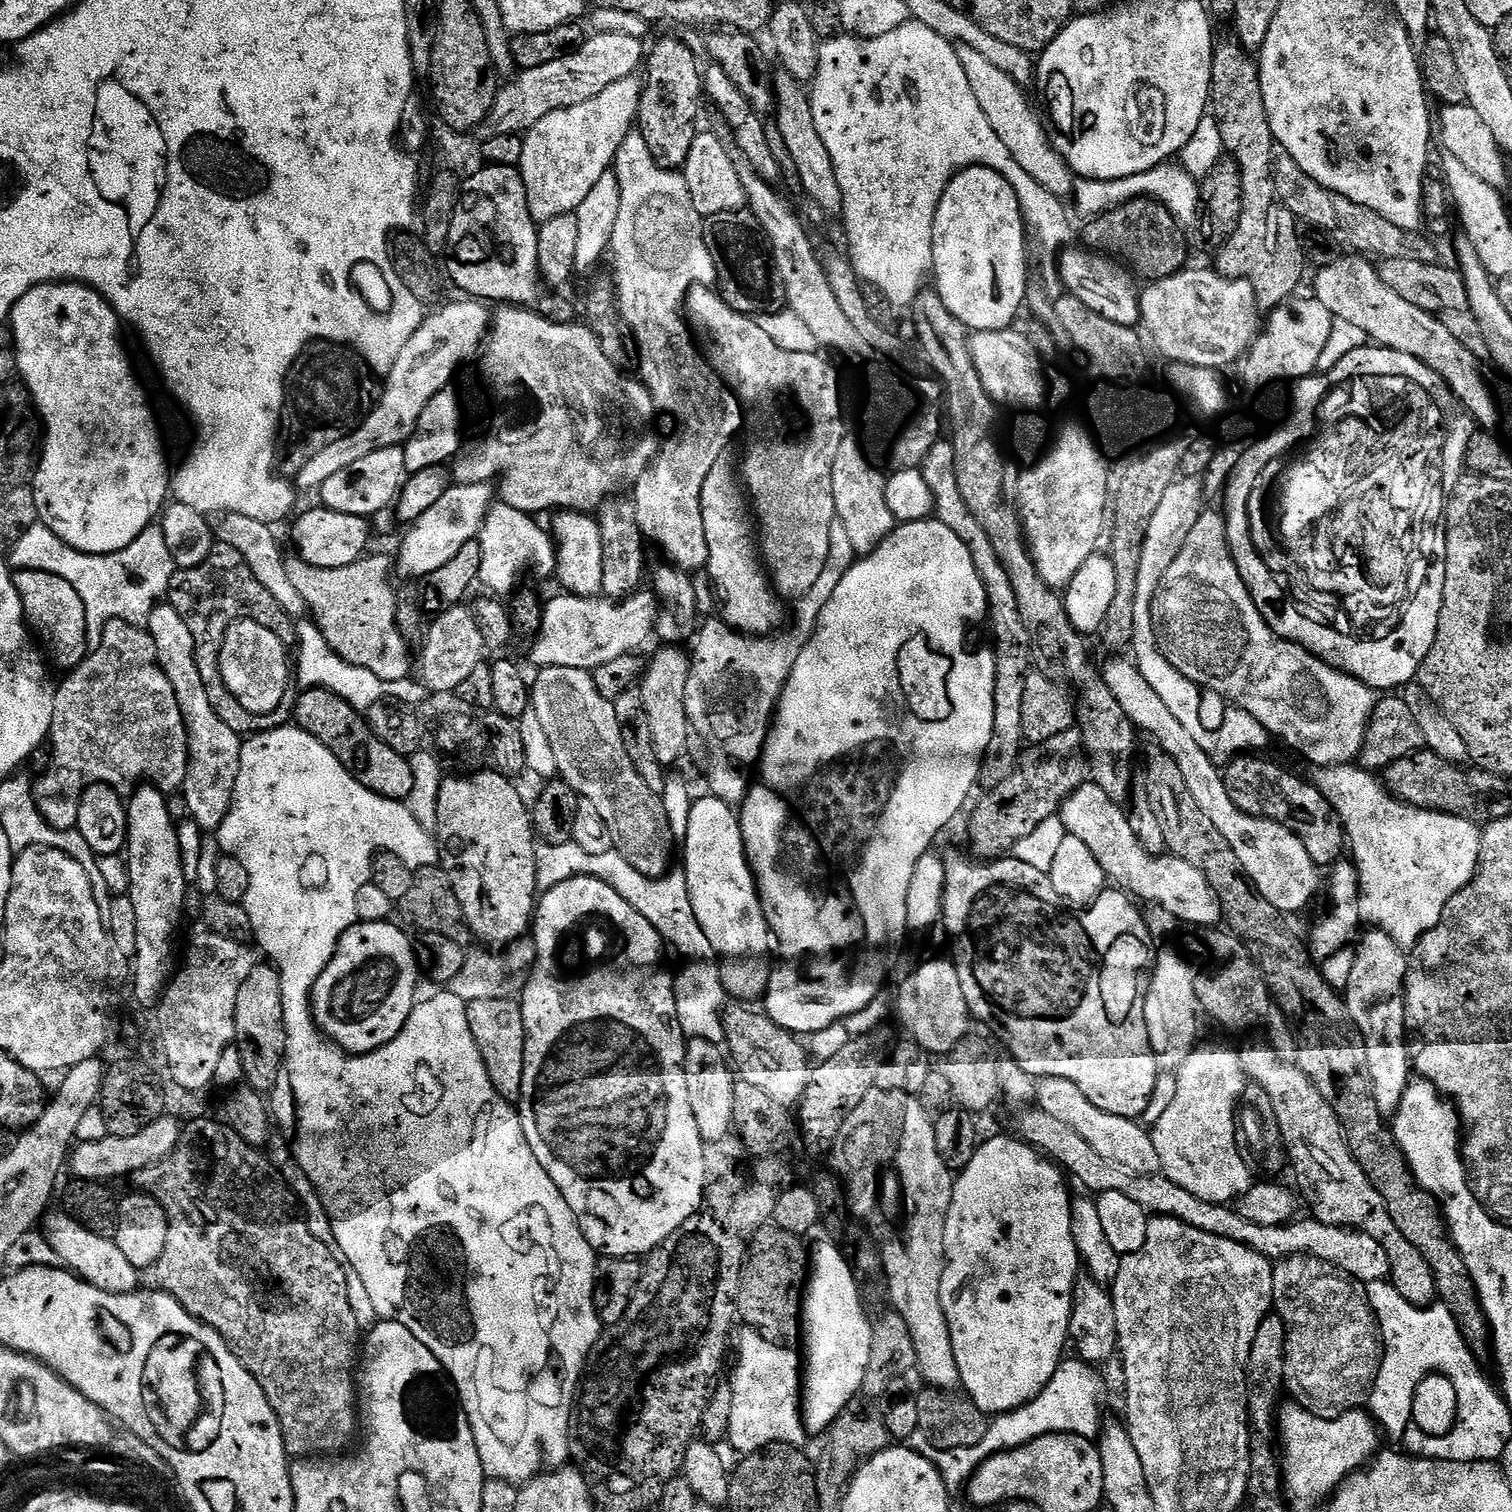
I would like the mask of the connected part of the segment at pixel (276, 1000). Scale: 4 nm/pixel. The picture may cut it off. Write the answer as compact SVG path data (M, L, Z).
M257 963L250 975L240 984L236 999L235 1043L240 1049L241 1060L244 1063L243 1079L247 1087L261 1094L271 1093L278 1082L280 1066L284 1063L286 1034L280 974L267 963Z

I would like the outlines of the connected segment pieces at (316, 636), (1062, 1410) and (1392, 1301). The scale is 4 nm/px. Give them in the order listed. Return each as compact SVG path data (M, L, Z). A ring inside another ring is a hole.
M311 619L300 620L297 623L297 638L298 651L300 653L294 656L294 676L298 681L300 679L299 687L305 688L325 688L334 694L338 694L343 700L357 710L367 710L370 706L374 706L380 700L401 700L404 704L413 706L419 705L425 699L426 689L423 683L414 682L415 679L409 678L407 680L399 680L398 682L386 682L382 678L378 678L378 674L370 674L370 670L362 670L362 666L354 666L350 662L346 662L329 646L326 638L321 634L320 628Z
M1079 1358L1061 1359L1054 1370L1054 1378L1046 1382L1046 1386L1030 1402L1013 1412L999 1413L989 1423L986 1438L978 1442L978 1446L962 1446L961 1448L933 1447L927 1436L917 1434L912 1437L910 1447L918 1454L922 1454L934 1467L940 1471L940 1477L949 1490L963 1489L974 1470L982 1462L986 1462L994 1454L1008 1452L1012 1448L1022 1446L1034 1438L1042 1438L1046 1434L1055 1432L1069 1432L1075 1436L1099 1437L1102 1427L1100 1420L1100 1395L1104 1388L1095 1376L1093 1369Z
M1387 1279L1375 1280L1366 1285L1368 1301L1372 1307L1372 1313L1376 1316L1376 1323L1380 1329L1382 1341L1382 1359L1380 1361L1380 1373L1376 1376L1376 1383L1372 1385L1370 1393L1371 1415L1377 1425L1385 1433L1396 1439L1396 1442L1403 1441L1404 1435L1410 1430L1412 1424L1412 1407L1414 1406L1414 1394L1418 1386L1426 1377L1439 1374L1450 1378L1454 1386L1462 1386L1465 1382L1472 1382L1477 1379L1480 1368L1477 1357L1474 1355L1464 1335L1460 1332L1460 1323L1454 1318L1452 1311L1442 1302L1433 1302L1427 1306L1412 1304Z

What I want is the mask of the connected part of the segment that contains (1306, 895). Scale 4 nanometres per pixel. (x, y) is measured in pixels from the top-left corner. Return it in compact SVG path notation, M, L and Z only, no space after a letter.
M1108 658L1102 666L1102 675L1110 694L1118 700L1126 718L1136 730L1153 736L1155 747L1166 750L1174 762L1178 762L1178 770L1182 770L1182 778L1186 778L1186 786L1190 786L1190 794L1194 794L1194 802L1214 826L1218 826L1222 838L1230 842L1230 850L1238 854L1238 862L1242 862L1244 873L1252 880L1257 892L1270 902L1282 914L1300 912L1316 896L1320 888L1321 869L1313 860L1309 845L1299 835L1291 832L1287 823L1266 820L1262 816L1251 816L1242 811L1230 798L1224 785L1221 769L1217 767L1208 752L1190 736L1178 719L1170 714L1165 703L1155 694L1154 686L1128 660Z

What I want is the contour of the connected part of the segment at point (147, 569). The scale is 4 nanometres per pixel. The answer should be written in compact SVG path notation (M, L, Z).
M37 522L17 538L14 551L21 569L58 574L78 591L86 610L88 631L92 634L99 633L109 620L143 625L152 609L169 595L172 573L178 568L159 526L149 526L120 552L90 555L62 542L58 534L51 532L43 522Z

